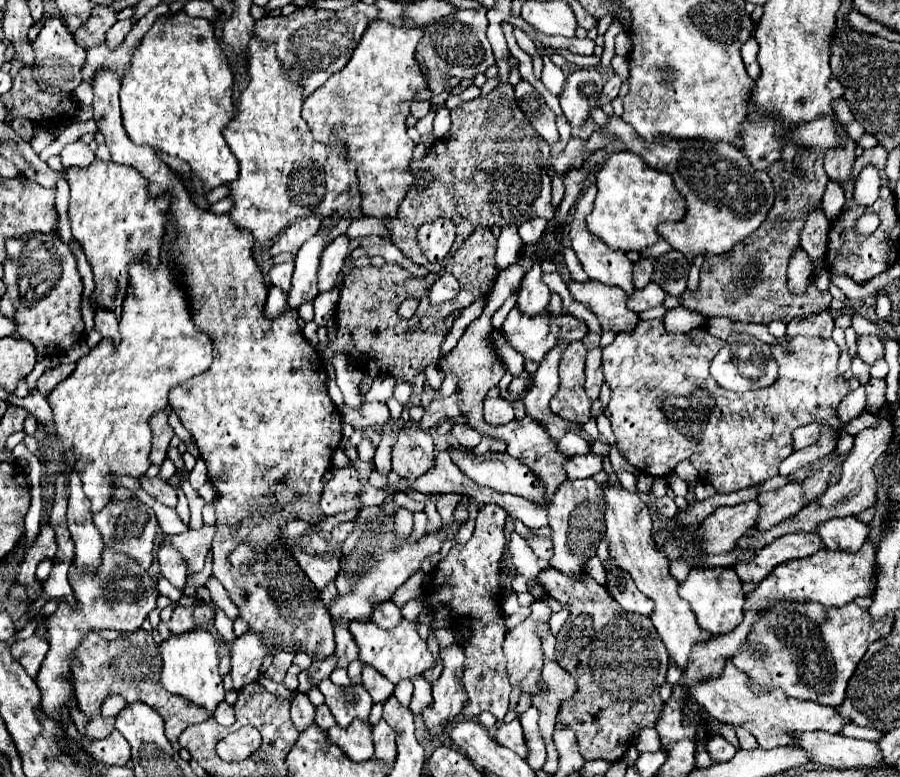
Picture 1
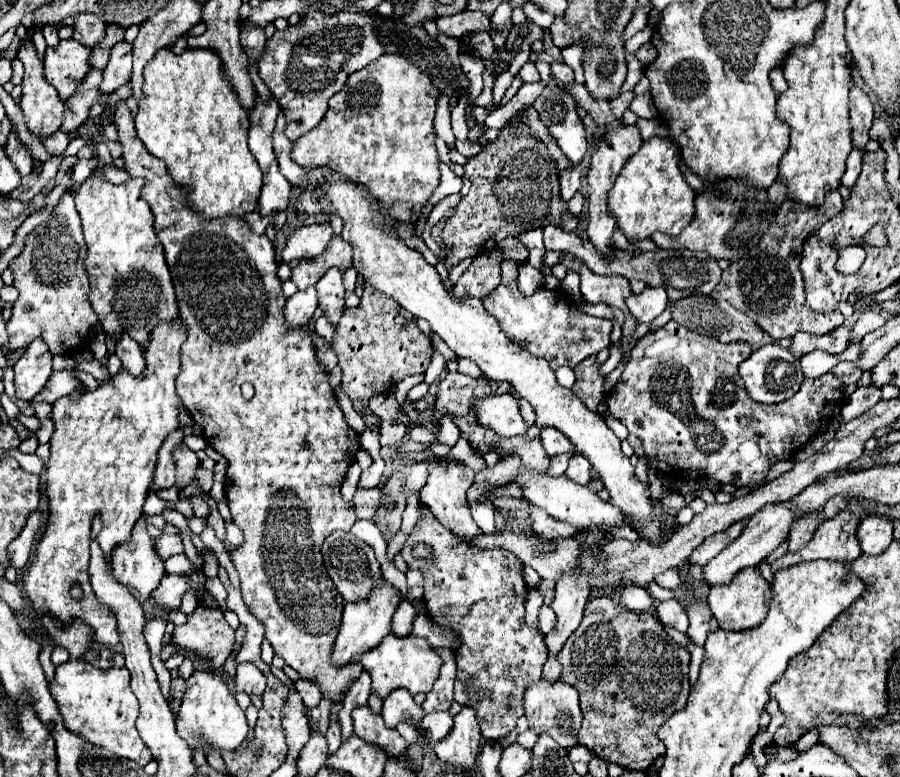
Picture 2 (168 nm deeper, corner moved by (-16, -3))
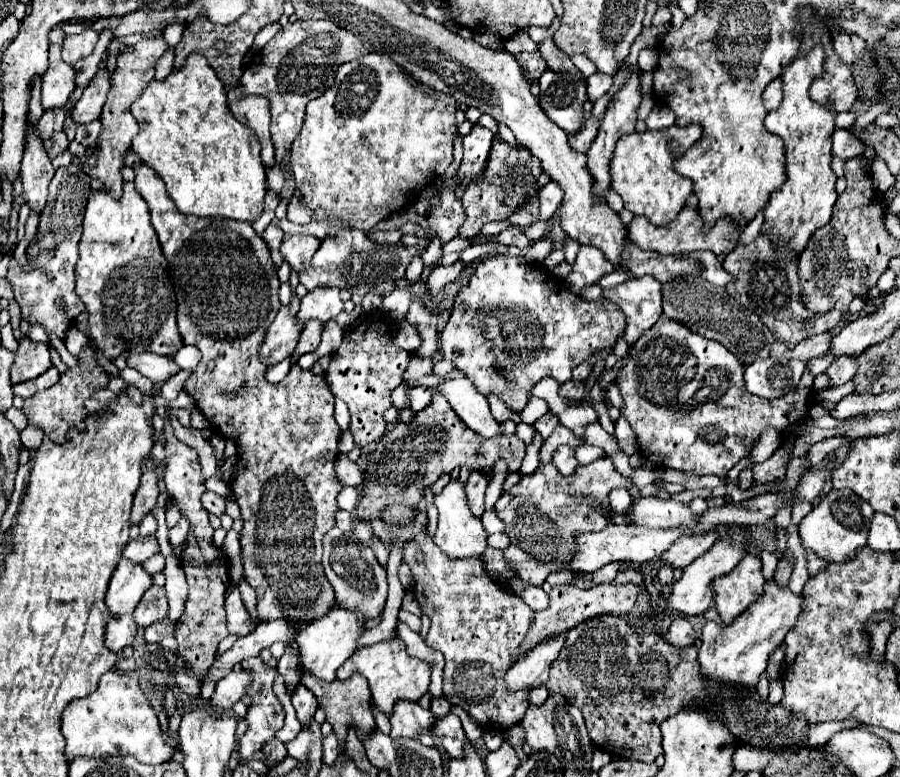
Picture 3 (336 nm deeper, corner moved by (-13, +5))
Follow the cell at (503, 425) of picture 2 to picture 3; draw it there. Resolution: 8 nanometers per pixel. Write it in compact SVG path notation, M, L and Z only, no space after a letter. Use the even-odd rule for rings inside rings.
M467 377L445 379L433 391L441 393L449 401L453 411L475 433L479 433L483 437L495 437L501 433L499 421L489 411L487 399L473 387L473 383Z

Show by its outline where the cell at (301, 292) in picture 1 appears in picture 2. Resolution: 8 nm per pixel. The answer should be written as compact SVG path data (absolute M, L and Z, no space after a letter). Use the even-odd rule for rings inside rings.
M314 285L304 289L304 291L298 291L296 295L292 295L288 301L286 301L286 321L296 327L296 325L306 325L314 311L318 307L318 297L316 297L316 289Z

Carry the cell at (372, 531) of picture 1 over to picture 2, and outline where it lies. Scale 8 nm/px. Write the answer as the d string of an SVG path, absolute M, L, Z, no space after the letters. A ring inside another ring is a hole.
M384 577L376 579L372 591L364 601L354 601L344 605L344 617L342 617L342 627L334 643L334 653L332 661L334 665L346 665L354 655L360 655L372 647L376 647L390 631L392 631L392 613L396 613L396 605L400 605L402 593L390 585Z

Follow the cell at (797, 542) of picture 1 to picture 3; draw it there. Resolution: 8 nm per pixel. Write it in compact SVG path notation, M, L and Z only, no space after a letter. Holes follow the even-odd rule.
M833 489L825 499L821 499L815 509L801 521L799 535L801 543L813 549L819 557L835 563L849 561L857 555L857 549L867 545L869 521L873 517L873 507L867 501L861 501L851 489Z

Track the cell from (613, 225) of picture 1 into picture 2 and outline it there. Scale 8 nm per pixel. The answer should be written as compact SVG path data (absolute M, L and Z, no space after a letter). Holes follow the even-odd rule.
M660 137L642 143L640 151L632 155L620 171L608 195L608 211L616 217L618 229L628 237L648 239L654 231L666 235L680 235L680 231L694 217L694 191L680 171L676 149Z

